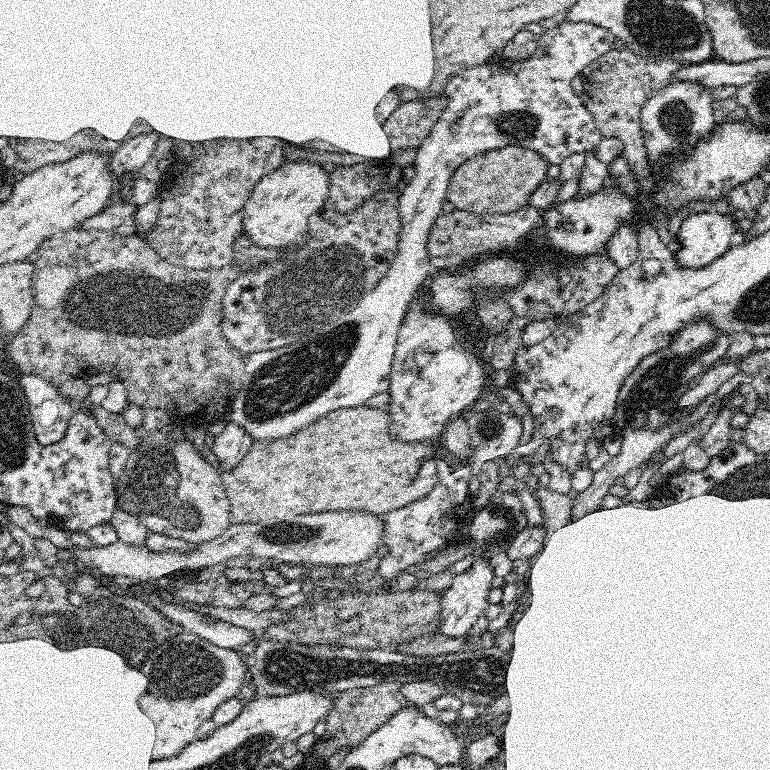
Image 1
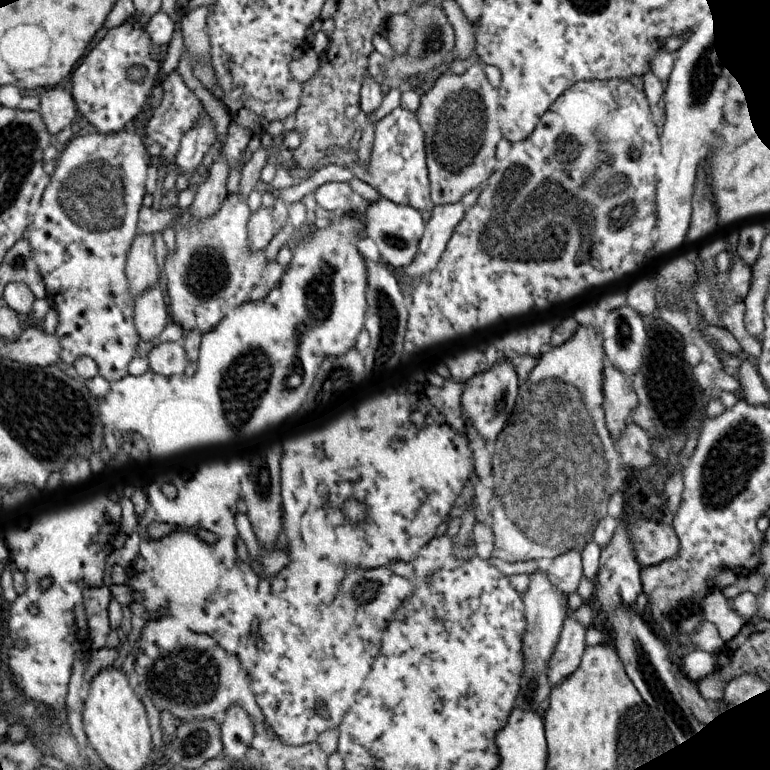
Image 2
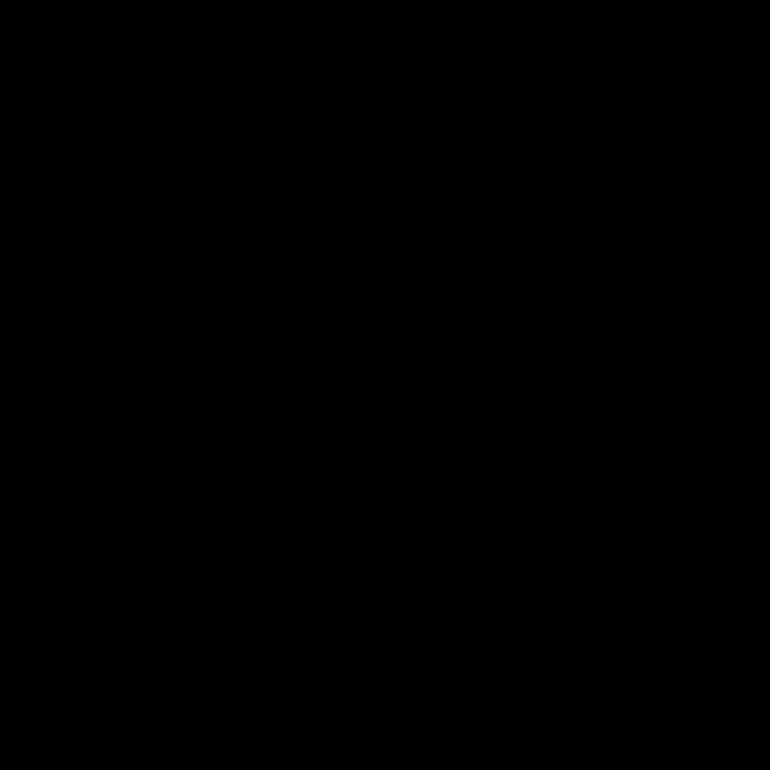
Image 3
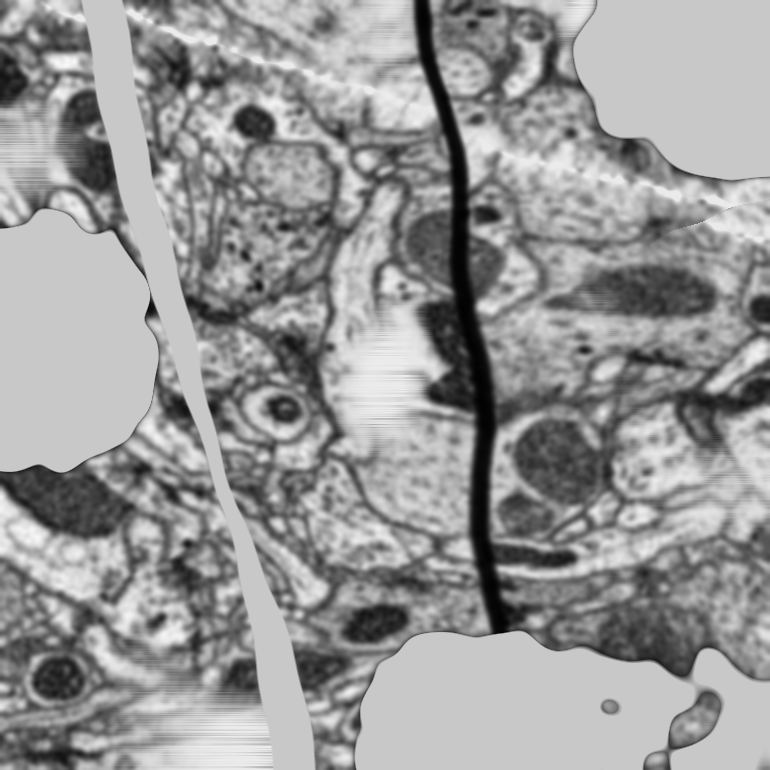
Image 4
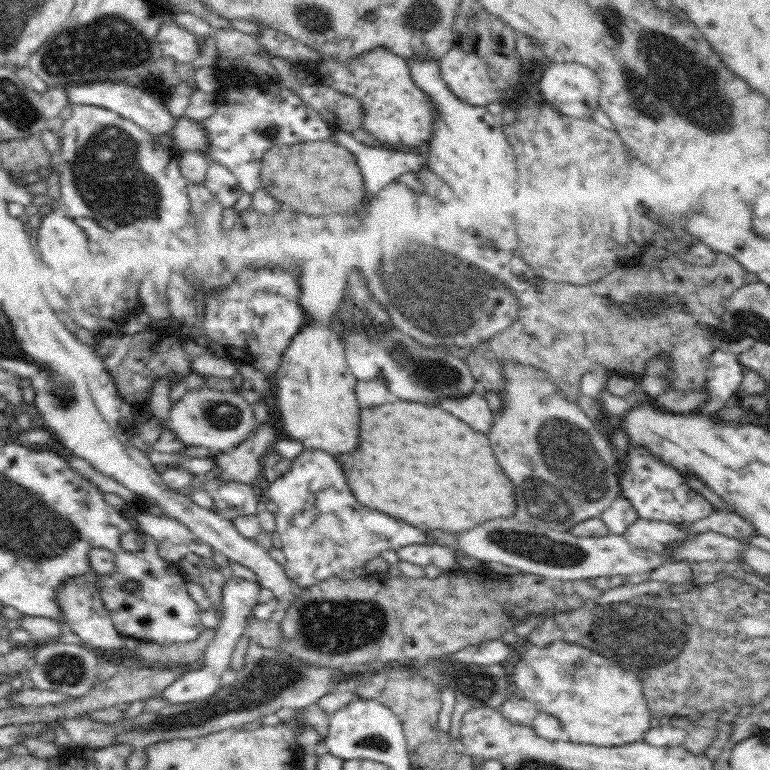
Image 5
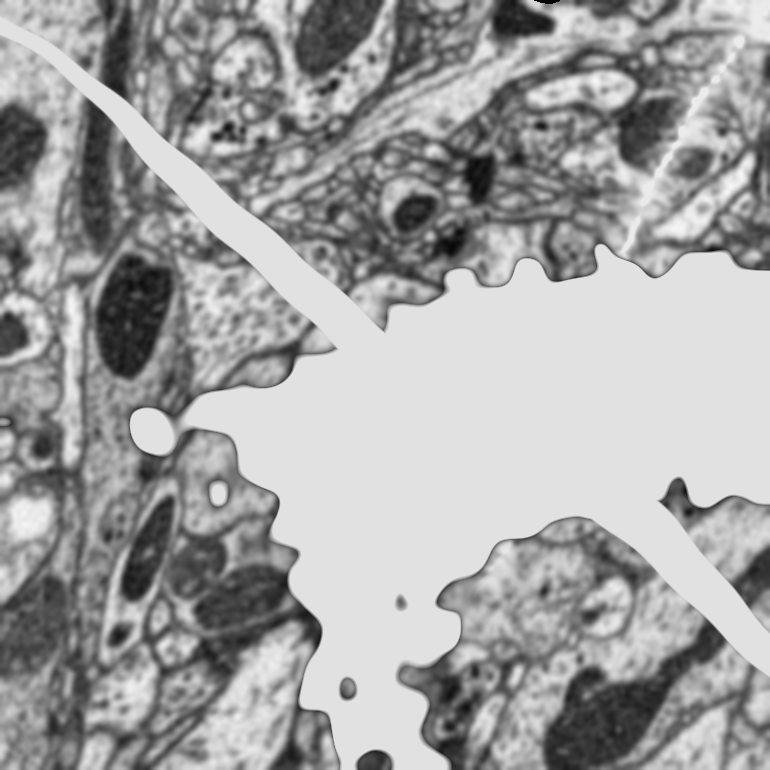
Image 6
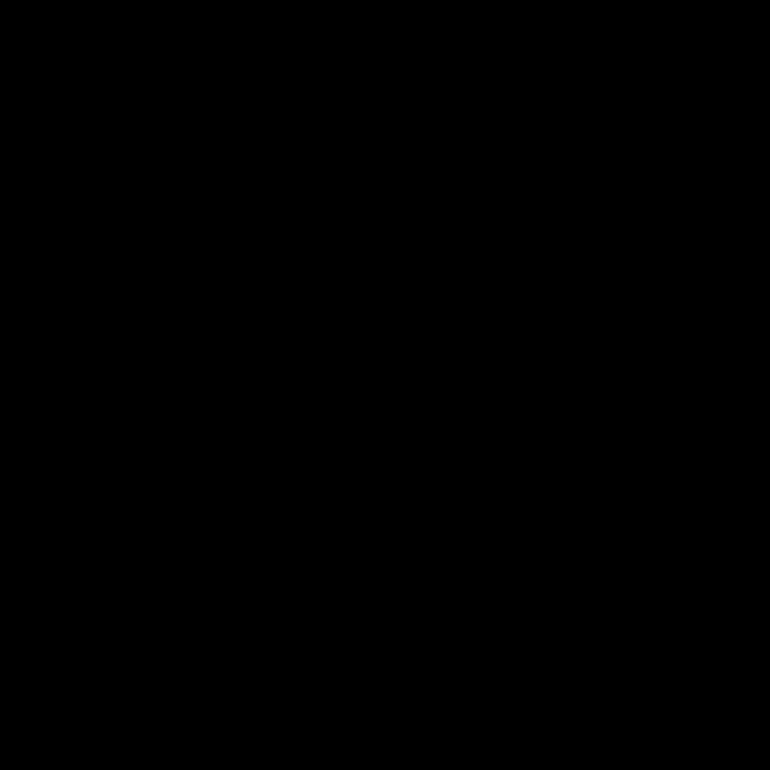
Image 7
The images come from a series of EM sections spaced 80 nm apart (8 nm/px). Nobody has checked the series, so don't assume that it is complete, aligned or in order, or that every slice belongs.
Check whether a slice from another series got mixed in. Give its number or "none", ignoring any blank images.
2

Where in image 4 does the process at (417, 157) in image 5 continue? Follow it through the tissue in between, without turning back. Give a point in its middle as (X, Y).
(369, 159)

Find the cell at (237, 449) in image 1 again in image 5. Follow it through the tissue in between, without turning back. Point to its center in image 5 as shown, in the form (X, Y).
(473, 410)

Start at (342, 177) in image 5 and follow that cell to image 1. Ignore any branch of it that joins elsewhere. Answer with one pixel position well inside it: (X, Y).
(499, 182)

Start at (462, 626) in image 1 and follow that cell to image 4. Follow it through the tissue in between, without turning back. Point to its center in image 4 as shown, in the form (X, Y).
(311, 589)

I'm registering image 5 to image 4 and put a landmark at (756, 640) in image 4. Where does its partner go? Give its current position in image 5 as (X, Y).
(743, 624)

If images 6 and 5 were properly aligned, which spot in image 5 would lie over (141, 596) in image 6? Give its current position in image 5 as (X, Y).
(586, 548)

